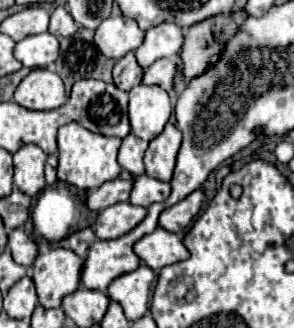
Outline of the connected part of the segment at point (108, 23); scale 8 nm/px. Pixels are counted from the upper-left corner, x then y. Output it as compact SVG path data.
M110 16L98 26L94 44L106 58L120 60L128 52L136 50L142 40L144 32L136 26L134 20L124 16Z

